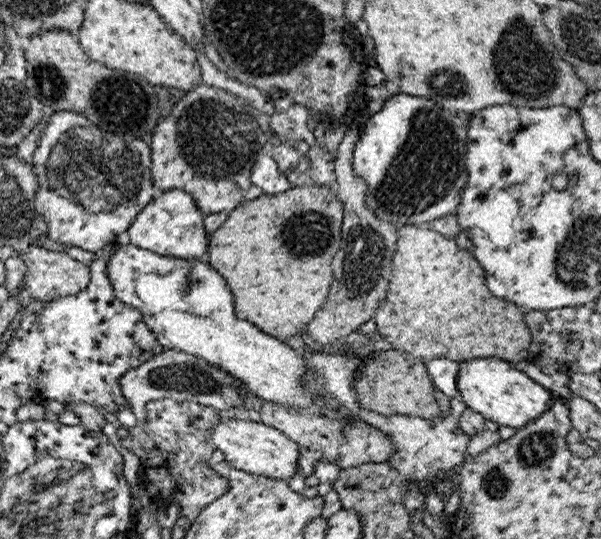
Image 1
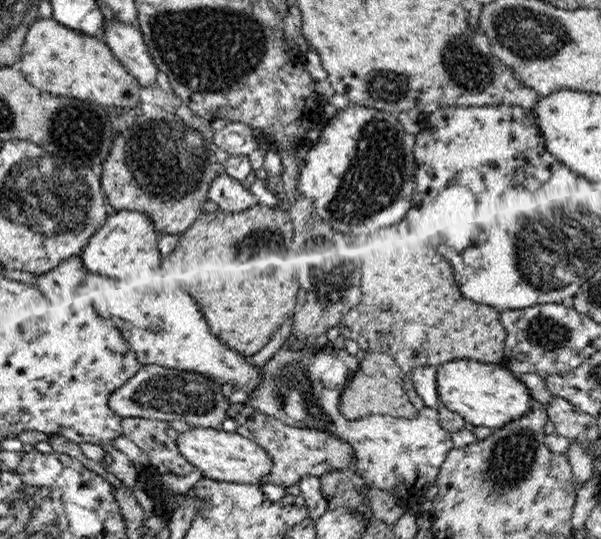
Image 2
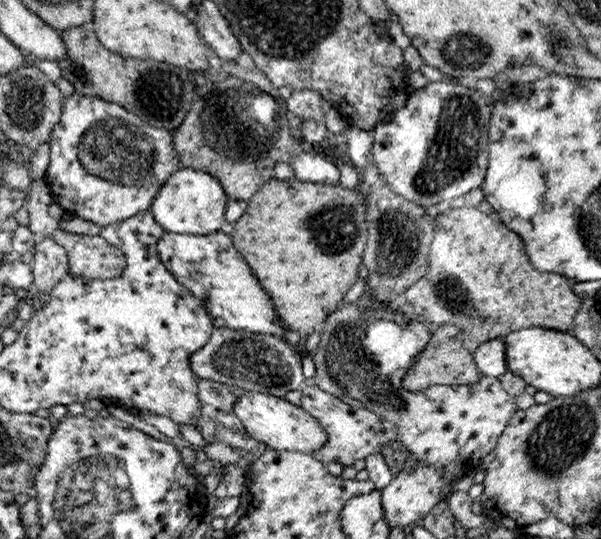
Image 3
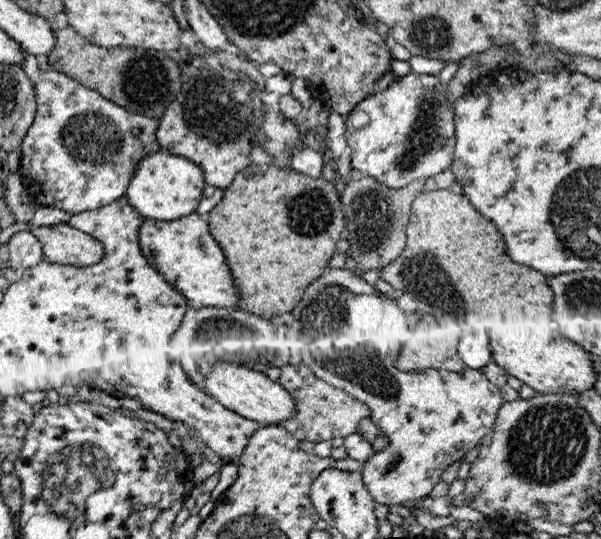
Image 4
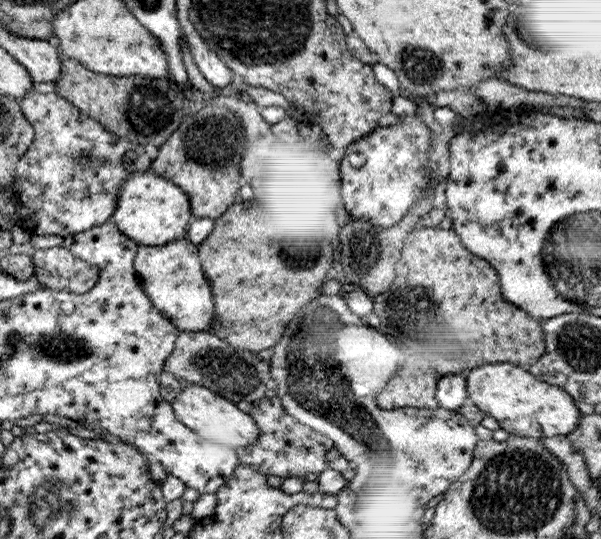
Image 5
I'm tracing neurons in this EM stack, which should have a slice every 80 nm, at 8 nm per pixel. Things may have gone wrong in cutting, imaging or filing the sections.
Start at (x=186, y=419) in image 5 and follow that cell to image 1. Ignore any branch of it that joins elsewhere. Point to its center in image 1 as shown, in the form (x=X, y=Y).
(x=251, y=447)

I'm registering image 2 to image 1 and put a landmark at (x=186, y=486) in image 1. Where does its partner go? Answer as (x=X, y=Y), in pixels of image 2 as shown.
(x=169, y=505)

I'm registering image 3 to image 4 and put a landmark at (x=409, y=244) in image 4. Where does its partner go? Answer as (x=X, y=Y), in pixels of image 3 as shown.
(x=434, y=262)

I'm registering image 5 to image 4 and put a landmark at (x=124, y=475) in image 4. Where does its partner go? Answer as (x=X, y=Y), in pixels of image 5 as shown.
(x=96, y=503)

